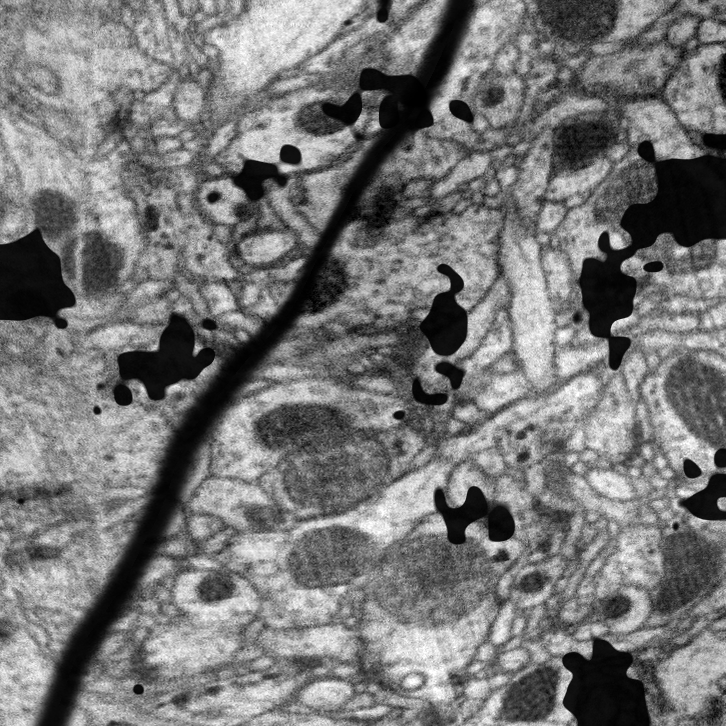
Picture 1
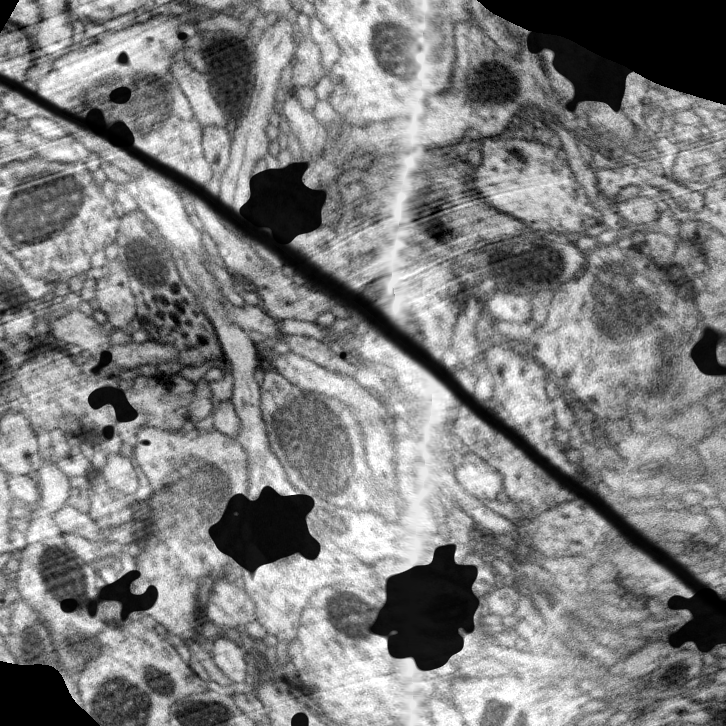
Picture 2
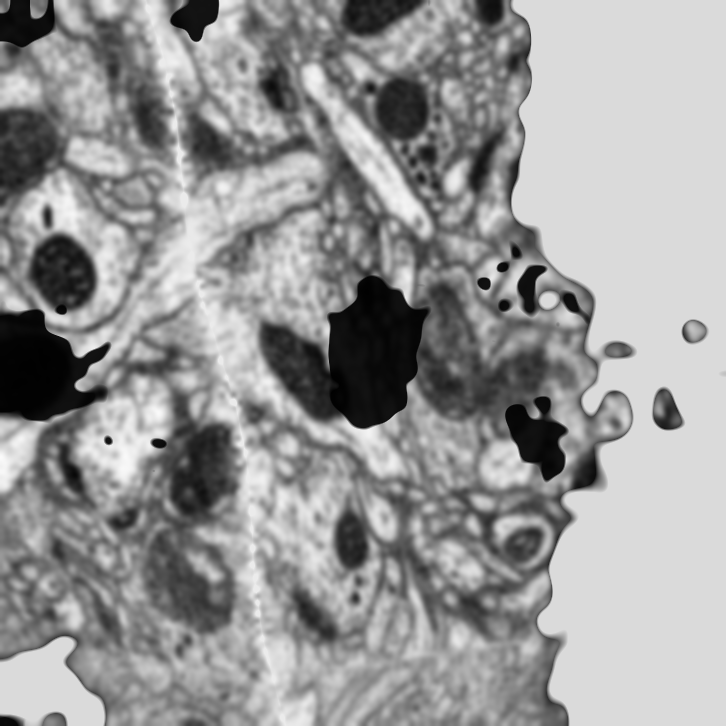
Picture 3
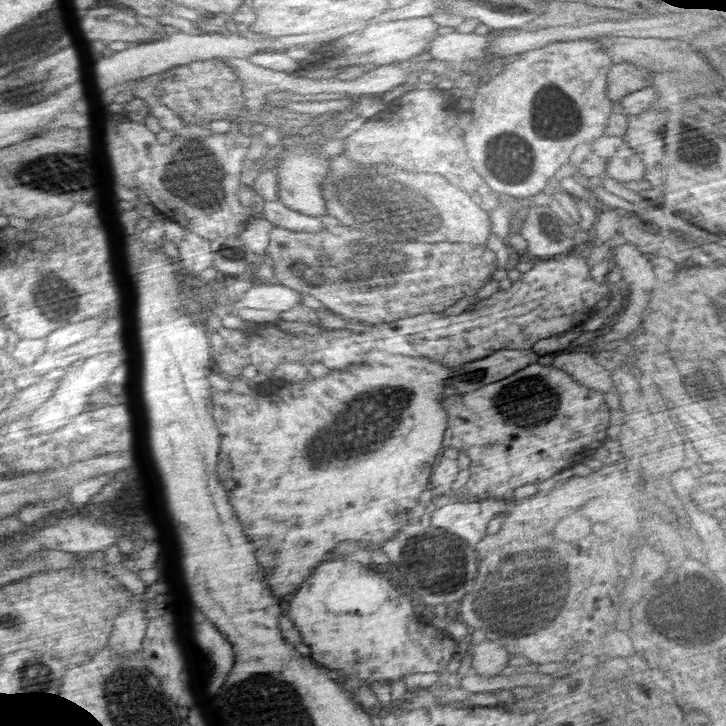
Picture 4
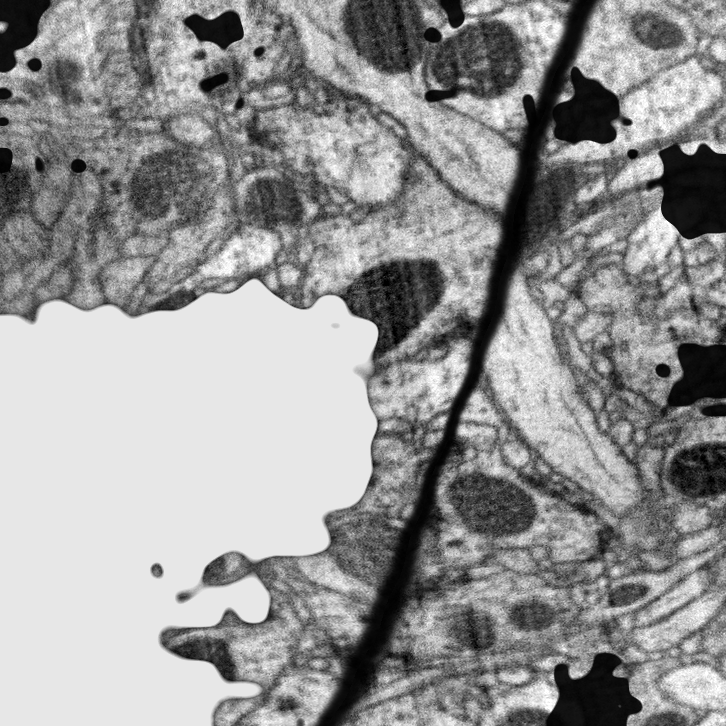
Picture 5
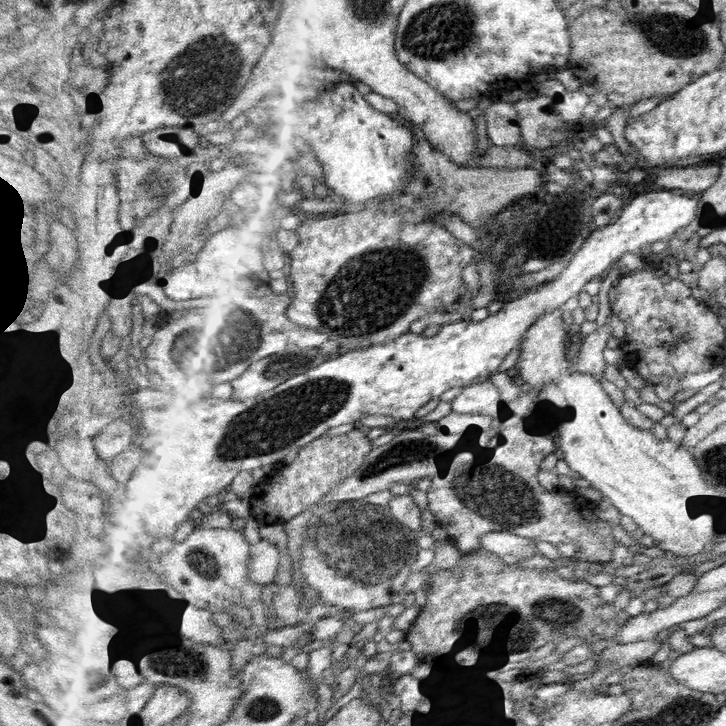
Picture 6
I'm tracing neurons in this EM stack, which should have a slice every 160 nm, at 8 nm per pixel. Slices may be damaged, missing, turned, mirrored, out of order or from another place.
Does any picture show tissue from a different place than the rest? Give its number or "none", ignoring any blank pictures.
none

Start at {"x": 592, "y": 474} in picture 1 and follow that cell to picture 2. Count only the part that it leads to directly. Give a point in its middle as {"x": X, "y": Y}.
{"x": 84, "y": 331}

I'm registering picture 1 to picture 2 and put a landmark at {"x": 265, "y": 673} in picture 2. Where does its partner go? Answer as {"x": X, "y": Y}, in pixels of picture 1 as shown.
{"x": 270, "y": 683}

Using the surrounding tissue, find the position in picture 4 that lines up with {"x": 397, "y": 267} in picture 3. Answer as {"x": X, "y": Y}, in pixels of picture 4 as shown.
{"x": 271, "y": 305}

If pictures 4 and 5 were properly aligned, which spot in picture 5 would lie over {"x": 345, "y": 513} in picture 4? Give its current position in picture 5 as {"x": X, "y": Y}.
{"x": 375, "y": 236}

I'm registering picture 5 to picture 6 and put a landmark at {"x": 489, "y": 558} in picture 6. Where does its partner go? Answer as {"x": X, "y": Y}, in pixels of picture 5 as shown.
{"x": 464, "y": 555}

